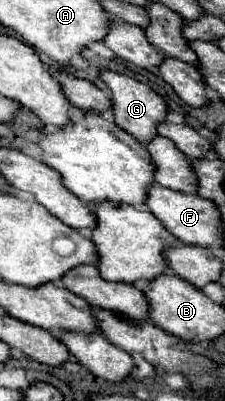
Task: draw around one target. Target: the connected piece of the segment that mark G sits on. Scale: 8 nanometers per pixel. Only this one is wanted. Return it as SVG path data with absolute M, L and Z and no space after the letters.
M101 69L99 79L111 91L111 103L113 103L111 109L113 109L113 115L115 115L115 123L121 129L125 129L131 137L135 137L139 143L147 143L149 139L153 139L157 135L157 131L155 131L157 121L163 121L165 113L167 113L165 101L149 85L135 81L127 75L121 75L121 73L115 73L115 71L109 71L109 69Z

